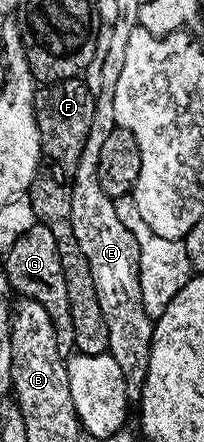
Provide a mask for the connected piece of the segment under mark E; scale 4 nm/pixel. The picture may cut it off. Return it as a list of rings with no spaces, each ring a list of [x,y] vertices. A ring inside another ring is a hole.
[[[72,206],[72,232],[76,232],[76,244],[80,244],[80,252],[84,252],[88,260],[100,300],[100,312],[104,312],[108,324],[108,353],[120,364],[129,397],[141,399],[142,385],[148,376],[154,322],[144,312],[144,300],[140,296],[138,245],[134,234],[124,228],[120,216],[116,216],[116,208],[82,210],[82,206]]]

